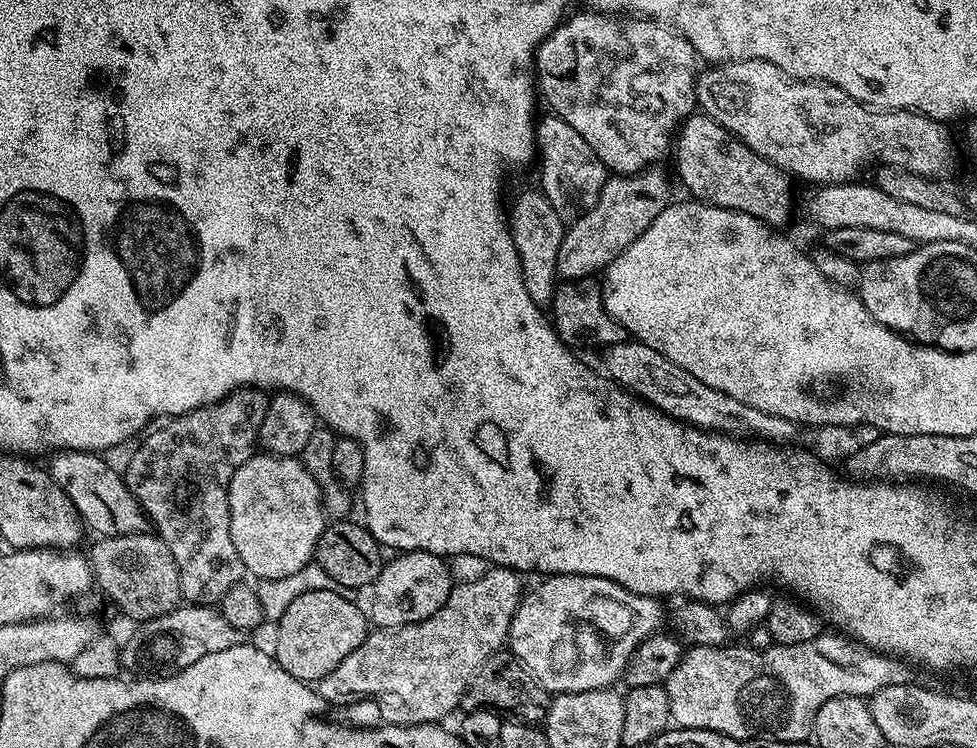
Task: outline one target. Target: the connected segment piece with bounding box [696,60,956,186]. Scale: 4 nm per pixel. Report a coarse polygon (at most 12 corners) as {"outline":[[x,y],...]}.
{"outline":[[765,60],[696,78],[696,103],[812,186],[889,164],[944,178],[949,125],[873,110]]}

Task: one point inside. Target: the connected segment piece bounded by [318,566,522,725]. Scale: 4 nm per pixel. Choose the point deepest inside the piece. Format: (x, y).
(416, 674)

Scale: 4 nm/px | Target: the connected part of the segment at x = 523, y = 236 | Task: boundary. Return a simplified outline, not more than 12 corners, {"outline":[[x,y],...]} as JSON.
{"outline":[[537,189],[508,210],[523,281],[536,305],[558,287],[564,218]]}

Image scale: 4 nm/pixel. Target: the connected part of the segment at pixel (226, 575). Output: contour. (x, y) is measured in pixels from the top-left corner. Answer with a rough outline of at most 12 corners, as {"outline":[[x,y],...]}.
{"outline":[[267,391],[149,431],[122,468],[188,604],[245,579],[228,487]]}

